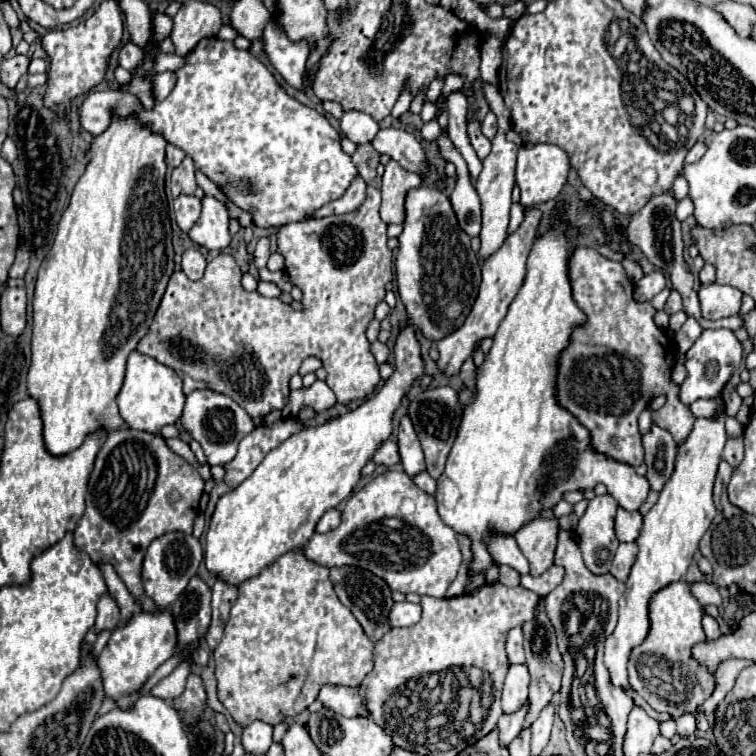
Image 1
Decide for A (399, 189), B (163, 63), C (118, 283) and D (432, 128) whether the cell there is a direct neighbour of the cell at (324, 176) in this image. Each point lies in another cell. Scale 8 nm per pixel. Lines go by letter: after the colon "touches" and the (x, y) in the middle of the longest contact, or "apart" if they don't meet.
A: apart
B: touches (182, 65)
C: touches (139, 119)
D: apart

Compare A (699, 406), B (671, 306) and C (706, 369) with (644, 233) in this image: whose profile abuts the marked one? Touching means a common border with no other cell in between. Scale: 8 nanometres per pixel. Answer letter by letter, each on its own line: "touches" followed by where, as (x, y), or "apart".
A: apart
B: touches (680, 296)
C: touches (713, 328)

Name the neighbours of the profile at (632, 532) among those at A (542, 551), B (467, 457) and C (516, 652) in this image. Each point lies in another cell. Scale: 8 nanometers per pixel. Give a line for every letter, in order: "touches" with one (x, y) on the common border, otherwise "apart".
A: apart
B: touches (628, 509)
C: apart

